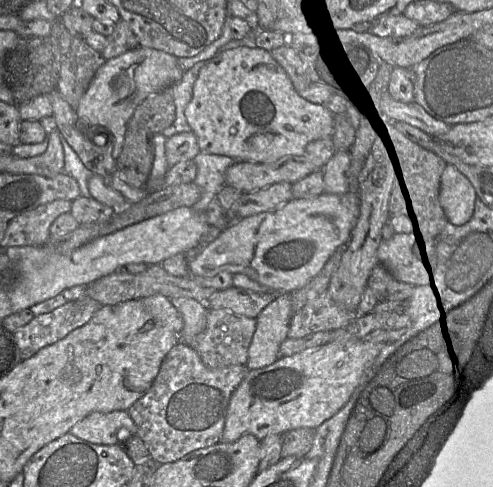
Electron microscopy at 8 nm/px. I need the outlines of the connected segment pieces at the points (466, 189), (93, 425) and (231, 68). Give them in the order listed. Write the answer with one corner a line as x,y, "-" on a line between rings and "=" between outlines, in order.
448,164
441,181
441,204
449,222
462,225
472,219
477,193
470,179
455,165
=
127,411
92,412
69,432
93,444
114,445
124,437
137,435
137,427
=
246,46
220,51
212,59
203,64
194,83
192,99
185,109
185,116
191,131
197,138
200,152
228,156
236,162
246,161
254,163
271,163
284,156
302,155
305,154
306,147
310,142
321,139
332,139
335,118
335,115
325,106
311,103
300,96
284,69
271,57
270,52
259,47

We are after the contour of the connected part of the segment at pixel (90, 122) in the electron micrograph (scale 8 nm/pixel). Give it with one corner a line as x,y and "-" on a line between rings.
139,46
107,60
97,70
75,112
84,128
100,126
112,135
112,157
117,159
122,151
128,122
136,108
149,95
180,81
184,72
176,56

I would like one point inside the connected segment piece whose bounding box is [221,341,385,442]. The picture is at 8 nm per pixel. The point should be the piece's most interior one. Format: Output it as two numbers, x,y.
303,390

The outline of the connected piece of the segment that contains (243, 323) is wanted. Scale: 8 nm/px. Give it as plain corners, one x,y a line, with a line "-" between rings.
207,306
207,324
203,332
198,334
191,344
203,363
210,369
219,369
232,365
246,365
248,349
255,332
254,319
235,314
225,309
213,309

